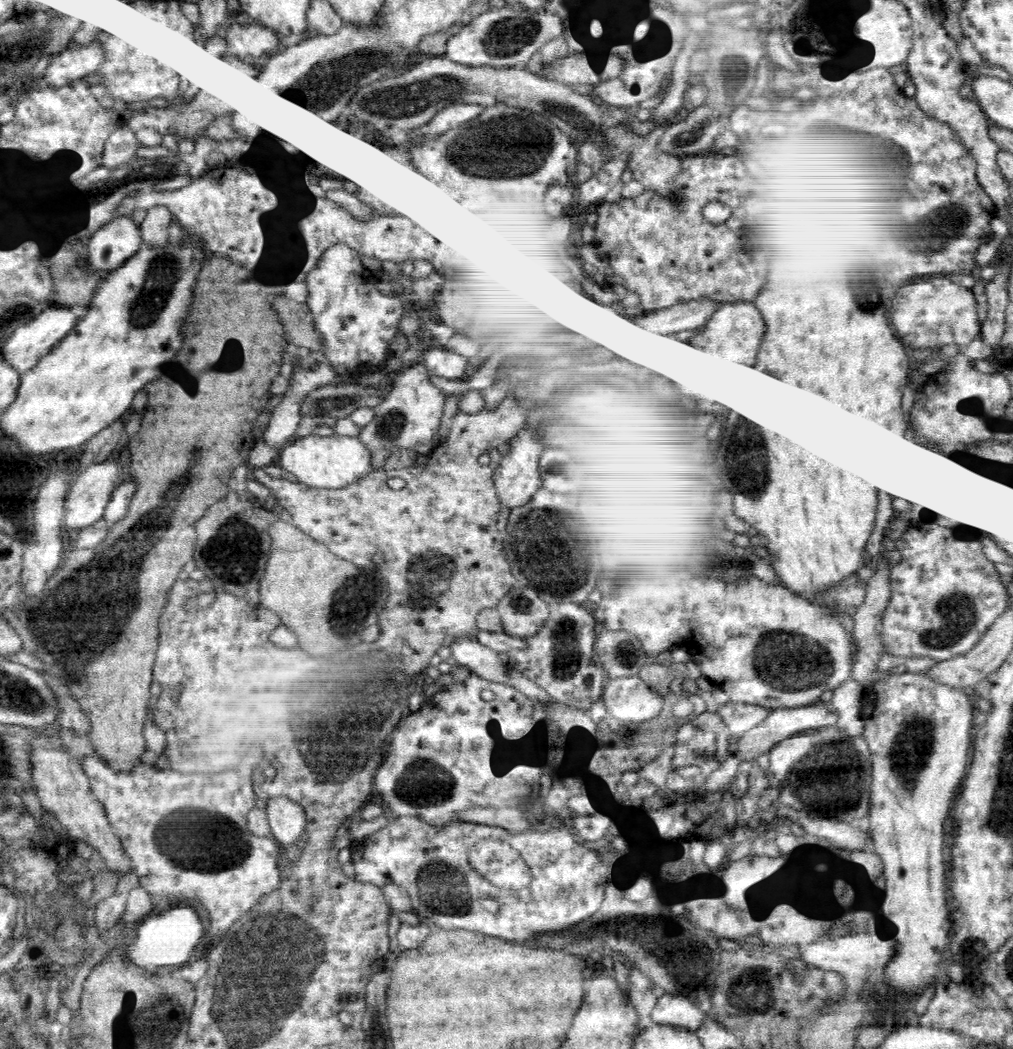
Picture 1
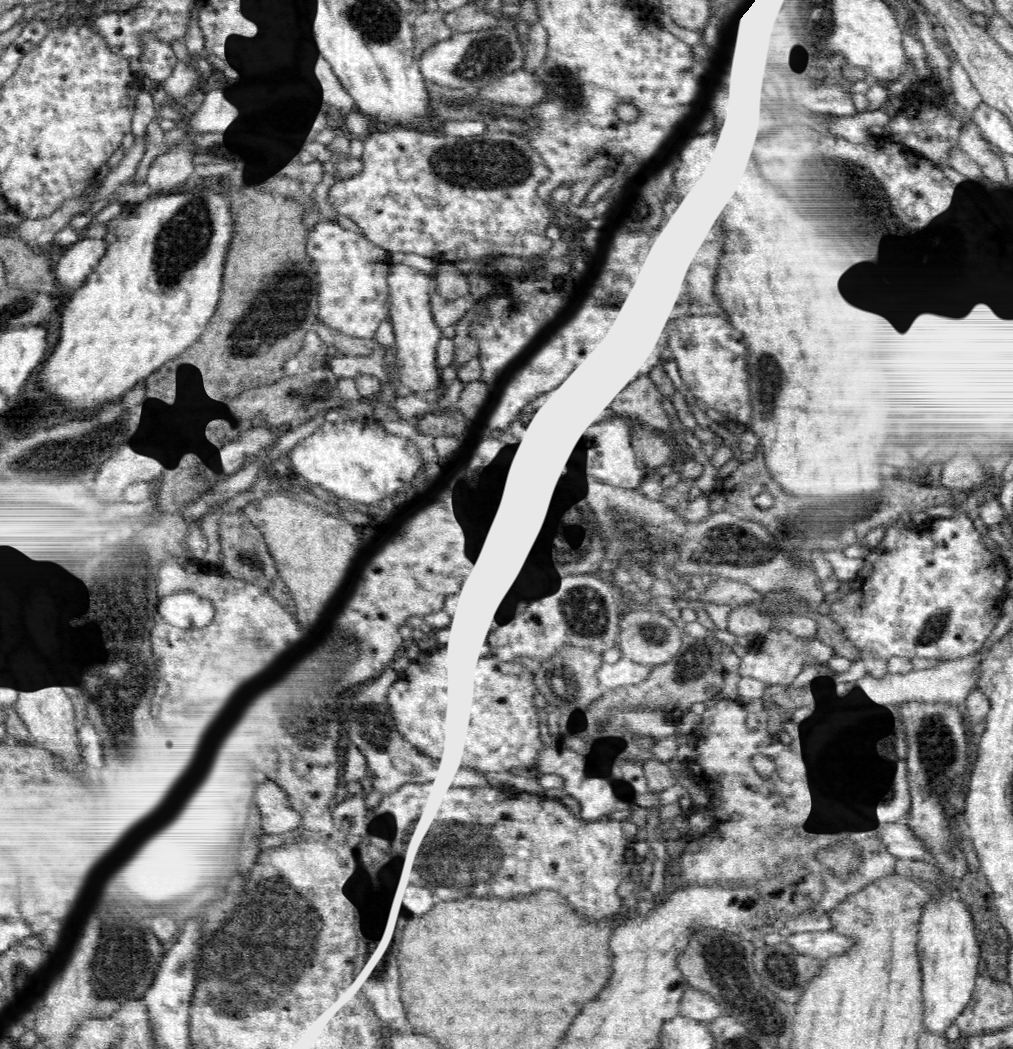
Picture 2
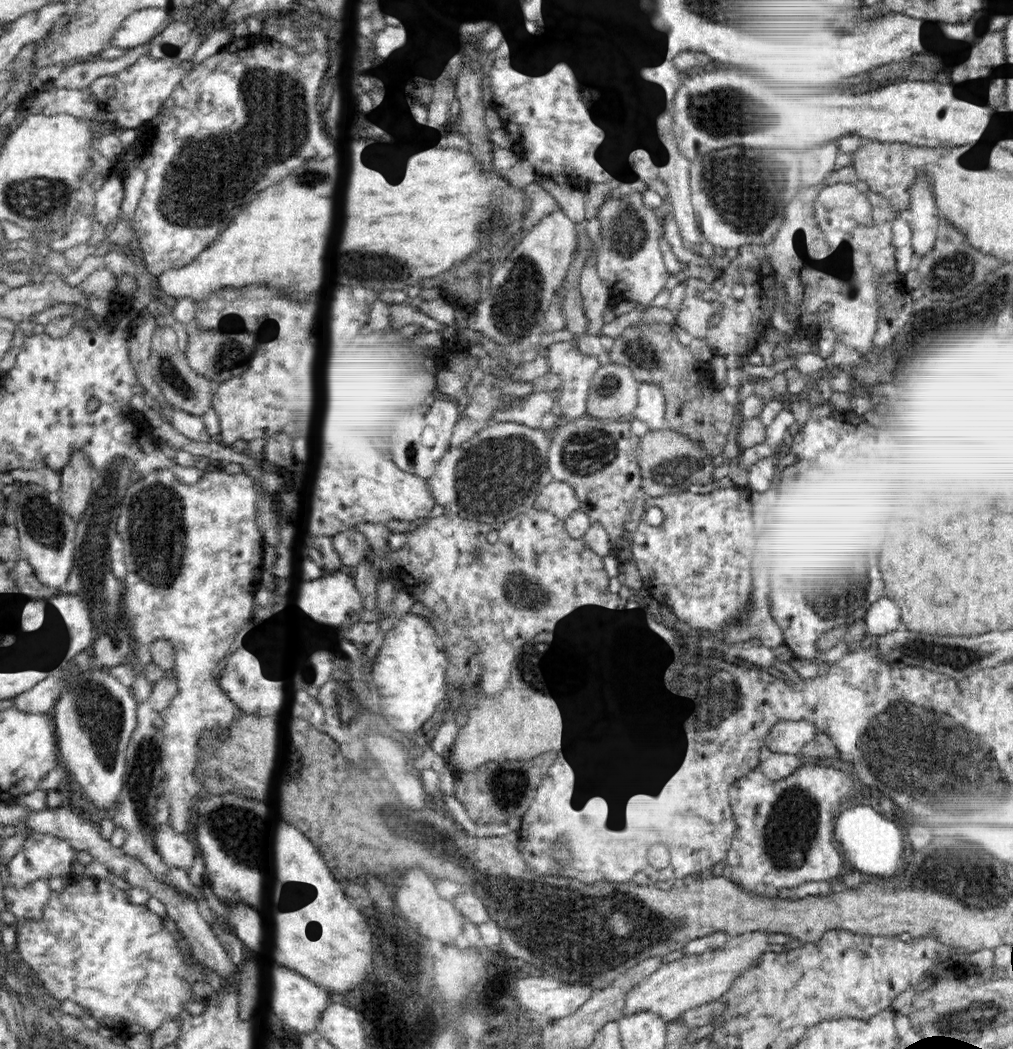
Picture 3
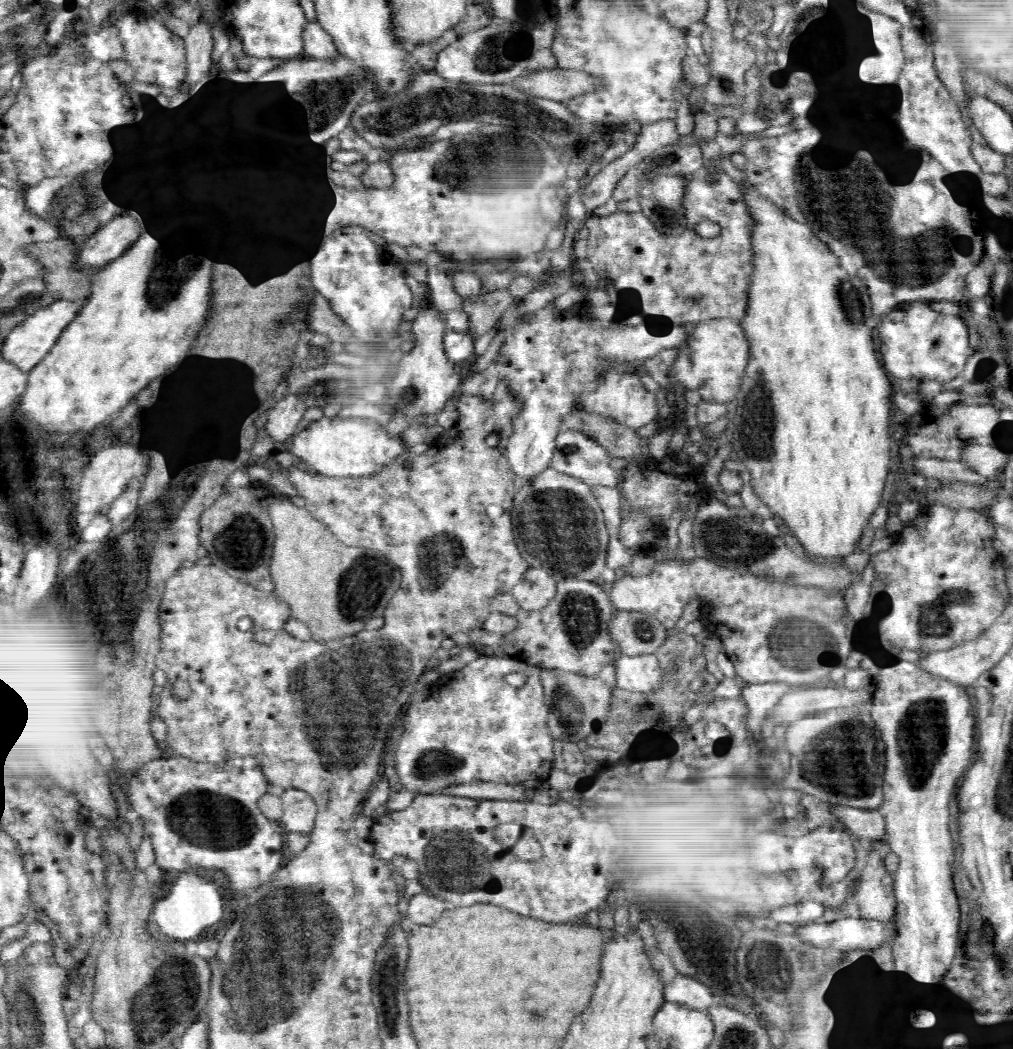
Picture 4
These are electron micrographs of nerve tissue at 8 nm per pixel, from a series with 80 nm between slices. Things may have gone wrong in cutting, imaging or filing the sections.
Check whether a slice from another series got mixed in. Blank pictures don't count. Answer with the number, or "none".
none

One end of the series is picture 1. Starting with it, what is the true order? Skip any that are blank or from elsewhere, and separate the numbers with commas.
1, 4, 3, 2

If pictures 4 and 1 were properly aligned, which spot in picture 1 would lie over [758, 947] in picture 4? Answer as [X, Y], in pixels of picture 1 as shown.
[744, 972]

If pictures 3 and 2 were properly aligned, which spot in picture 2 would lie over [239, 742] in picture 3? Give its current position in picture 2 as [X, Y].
[271, 239]

